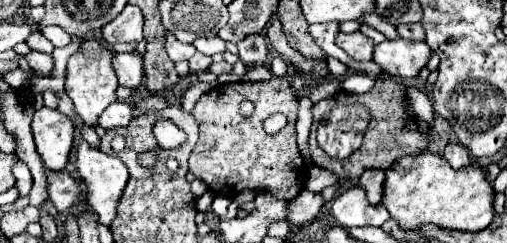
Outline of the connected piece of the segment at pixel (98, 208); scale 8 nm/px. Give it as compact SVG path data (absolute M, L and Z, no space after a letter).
M81 142L81 146L77 148L77 170L87 184L89 206L99 214L99 222L103 226L111 226L111 222L117 216L117 204L119 204L119 200L123 196L123 190L125 190L125 184L129 180L127 166L119 158L107 156L101 150L87 146L87 142Z

